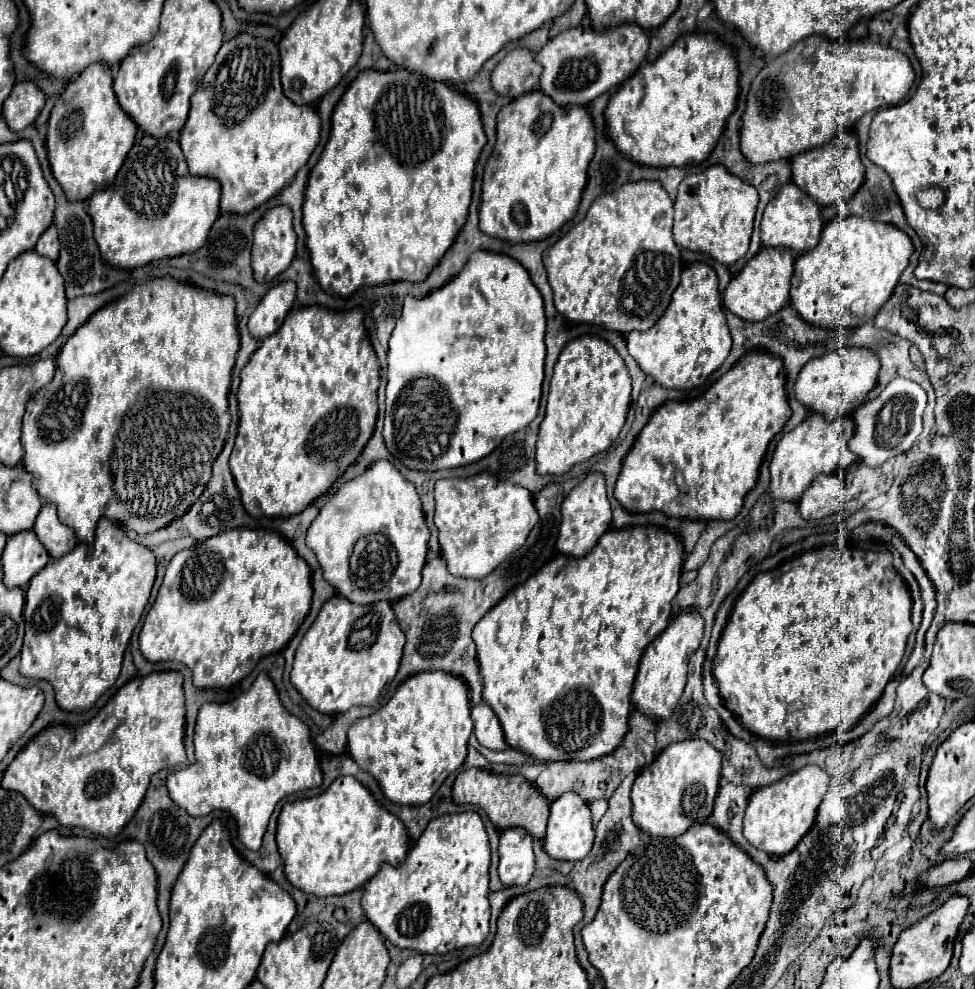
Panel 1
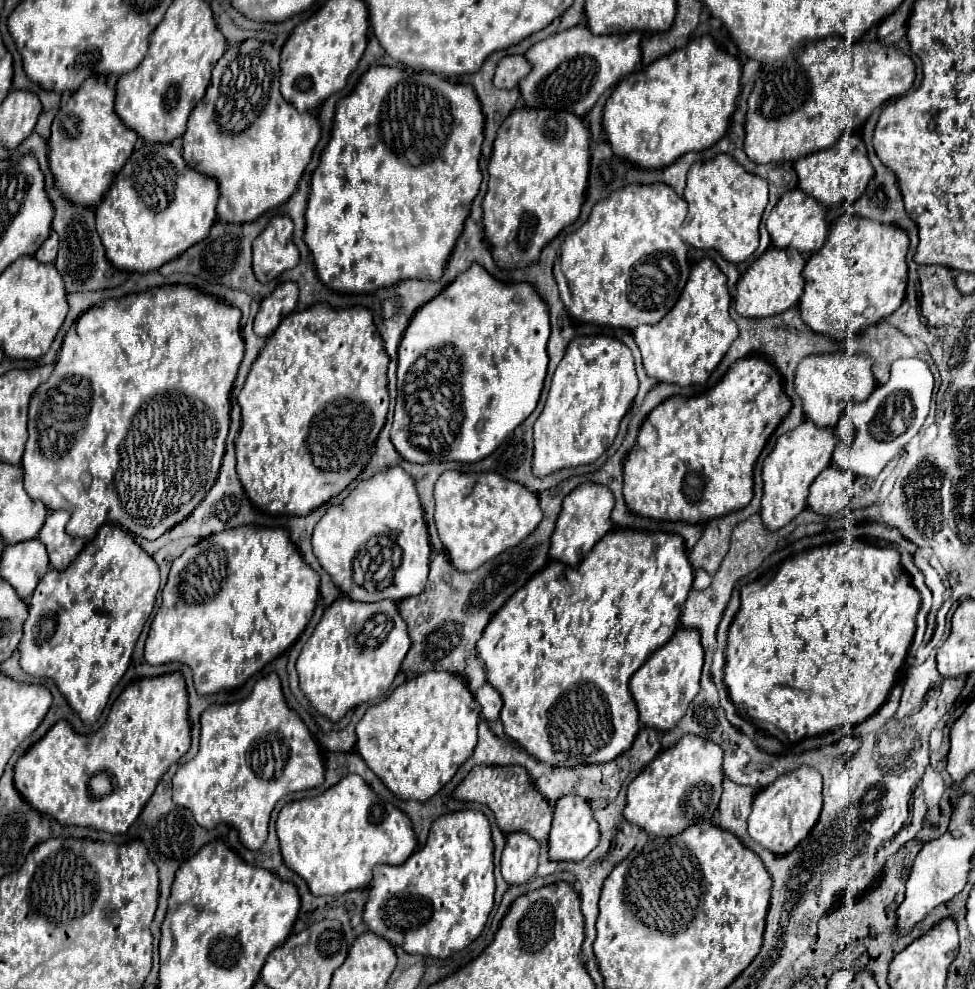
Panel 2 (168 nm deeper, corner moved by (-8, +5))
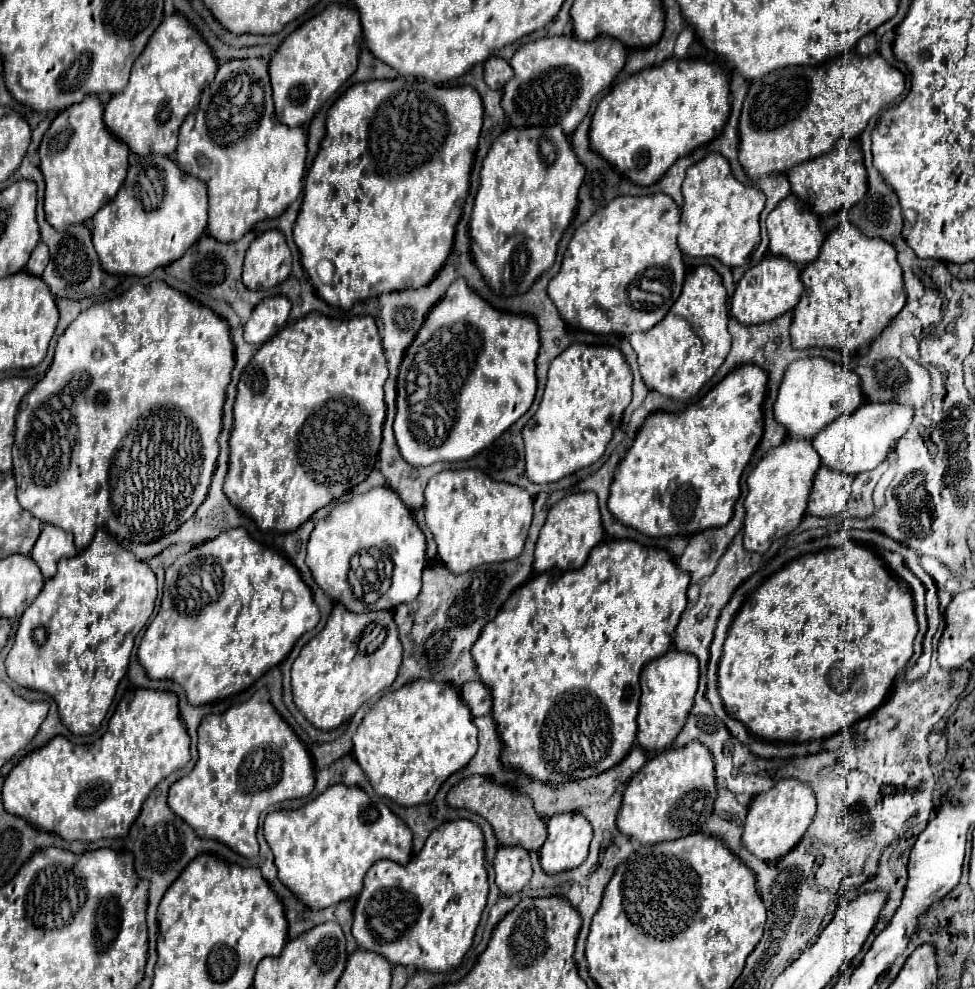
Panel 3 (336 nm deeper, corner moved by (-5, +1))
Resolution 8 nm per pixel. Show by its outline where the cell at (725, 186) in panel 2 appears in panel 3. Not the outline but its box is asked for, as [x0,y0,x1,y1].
[678,153,766,267]

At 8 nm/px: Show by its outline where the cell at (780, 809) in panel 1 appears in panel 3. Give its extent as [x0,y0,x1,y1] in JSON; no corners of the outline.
[742,779,816,861]

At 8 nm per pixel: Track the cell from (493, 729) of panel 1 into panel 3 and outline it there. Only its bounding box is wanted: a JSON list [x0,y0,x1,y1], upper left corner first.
[460,681,490,715]

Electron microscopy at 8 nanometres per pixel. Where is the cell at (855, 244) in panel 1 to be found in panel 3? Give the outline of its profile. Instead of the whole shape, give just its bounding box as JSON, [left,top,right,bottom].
[790,221,906,351]

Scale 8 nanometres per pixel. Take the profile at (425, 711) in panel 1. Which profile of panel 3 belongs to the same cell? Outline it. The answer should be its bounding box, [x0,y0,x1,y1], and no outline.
[352,681,476,805]

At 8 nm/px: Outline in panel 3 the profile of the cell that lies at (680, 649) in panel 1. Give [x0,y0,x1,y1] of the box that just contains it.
[638,649,698,751]

